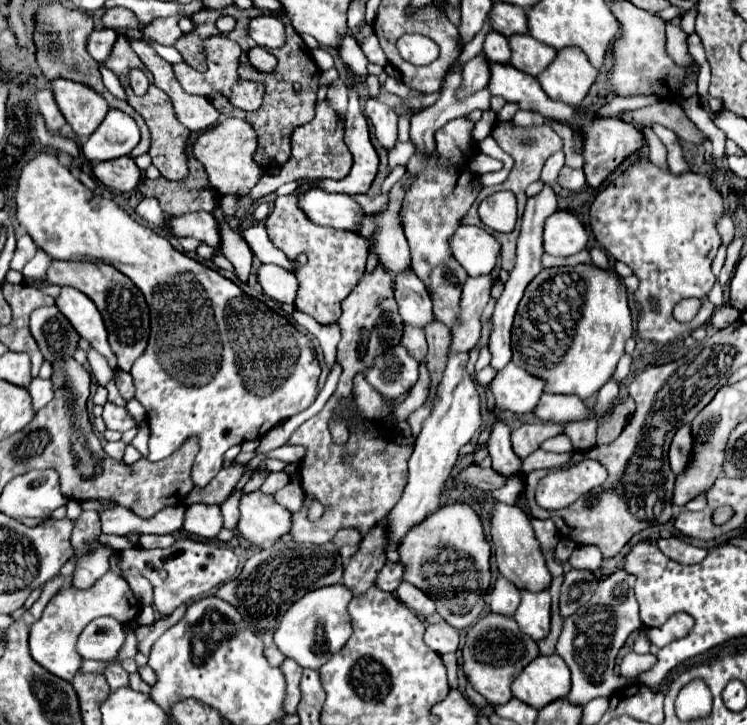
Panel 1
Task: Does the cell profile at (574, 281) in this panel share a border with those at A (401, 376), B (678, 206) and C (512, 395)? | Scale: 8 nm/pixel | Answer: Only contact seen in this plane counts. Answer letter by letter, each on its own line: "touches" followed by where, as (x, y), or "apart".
A: apart
B: touches (634, 327)
C: touches (530, 373)

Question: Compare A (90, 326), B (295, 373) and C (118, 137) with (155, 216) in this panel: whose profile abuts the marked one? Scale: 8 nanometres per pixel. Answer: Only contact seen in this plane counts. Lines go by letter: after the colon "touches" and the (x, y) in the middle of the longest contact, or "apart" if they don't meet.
A: apart
B: touches (152, 226)
C: apart

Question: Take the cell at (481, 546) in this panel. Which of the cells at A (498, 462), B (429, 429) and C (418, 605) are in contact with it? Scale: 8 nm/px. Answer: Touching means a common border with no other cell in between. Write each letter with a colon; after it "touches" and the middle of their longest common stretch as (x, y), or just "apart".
A: apart
B: touches (415, 526)
C: touches (423, 592)

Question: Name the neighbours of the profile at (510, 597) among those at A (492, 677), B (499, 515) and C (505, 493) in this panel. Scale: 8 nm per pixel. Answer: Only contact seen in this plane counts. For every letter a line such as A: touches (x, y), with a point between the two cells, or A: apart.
A: touches (502, 614)
B: touches (509, 581)
C: apart

